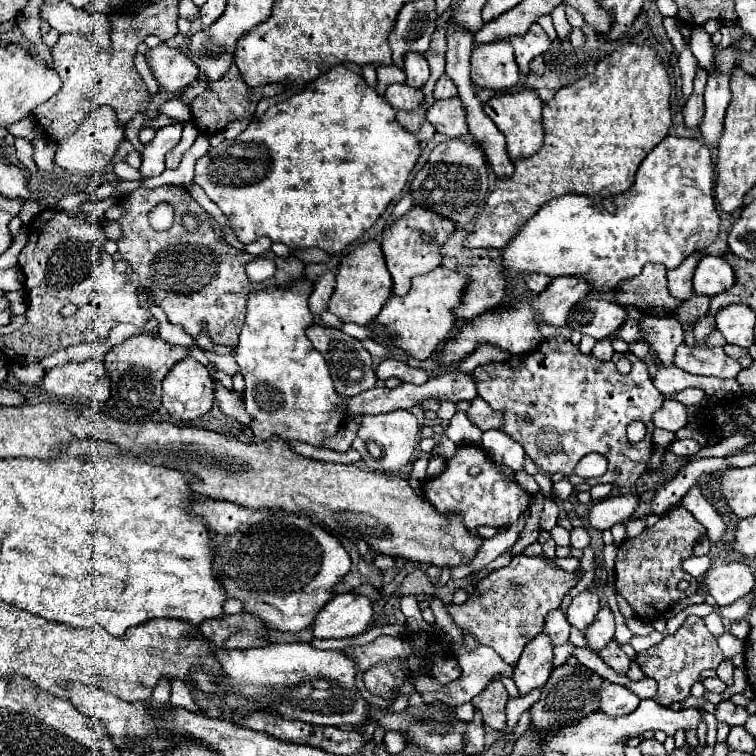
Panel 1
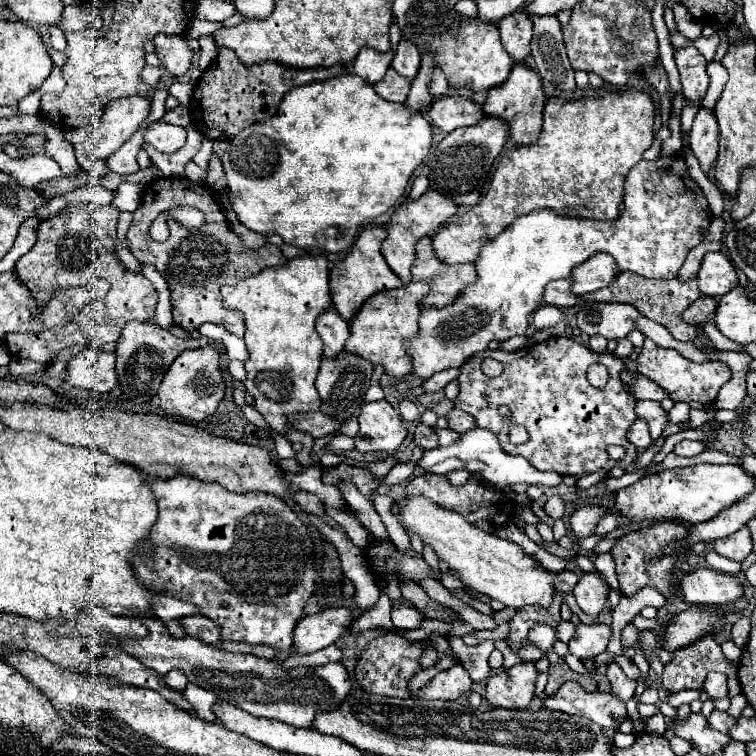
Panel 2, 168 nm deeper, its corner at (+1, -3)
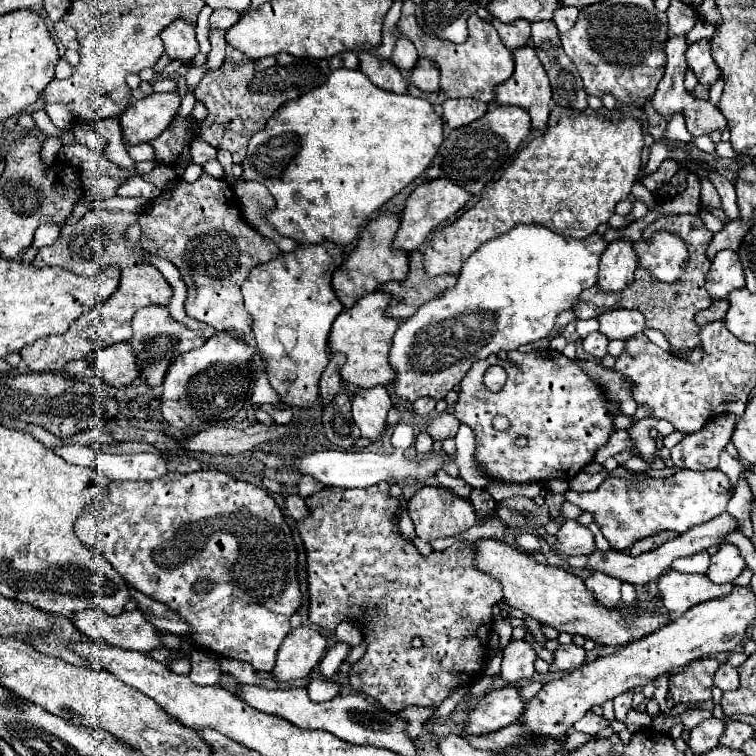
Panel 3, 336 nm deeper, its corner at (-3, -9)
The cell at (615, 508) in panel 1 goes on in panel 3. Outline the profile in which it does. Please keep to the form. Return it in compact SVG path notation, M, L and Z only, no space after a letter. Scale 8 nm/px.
M567 519L555 537L557 537L555 549L563 555L589 555L597 549L593 533L577 519Z

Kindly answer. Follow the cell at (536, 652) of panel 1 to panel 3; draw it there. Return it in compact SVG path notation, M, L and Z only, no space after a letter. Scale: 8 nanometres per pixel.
M515 685L489 691L479 699L475 709L469 713L467 733L481 735L507 727L523 717L525 701L521 699L521 689Z

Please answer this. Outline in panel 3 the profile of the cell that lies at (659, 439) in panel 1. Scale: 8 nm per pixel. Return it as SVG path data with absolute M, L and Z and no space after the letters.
M621 429L621 431L615 431L615 433L609 437L607 445L603 445L603 447L595 453L595 461L597 461L597 463L605 463L607 457L613 457L613 455L617 455L617 453L621 453L621 451L631 451L631 449L635 449L635 441L631 439L631 435L629 435L625 429Z

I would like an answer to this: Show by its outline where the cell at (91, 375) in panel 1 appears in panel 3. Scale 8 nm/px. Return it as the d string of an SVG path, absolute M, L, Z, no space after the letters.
M117 343L99 351L91 363L99 377L111 387L125 387L137 377L137 365L133 365L133 351L129 343Z

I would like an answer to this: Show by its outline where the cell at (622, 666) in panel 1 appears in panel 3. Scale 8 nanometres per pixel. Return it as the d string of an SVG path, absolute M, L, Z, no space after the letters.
M631 689L631 691L625 691L625 693L621 693L621 695L617 695L617 697L613 699L613 703L615 703L615 717L617 717L617 721L625 721L627 713L629 713L629 709L631 709L633 693L635 693L635 691Z

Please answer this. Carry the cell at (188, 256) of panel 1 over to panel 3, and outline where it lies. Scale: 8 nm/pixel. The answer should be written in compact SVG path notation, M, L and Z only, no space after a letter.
M203 173L195 183L179 181L173 189L163 191L151 201L151 205L143 213L139 213L139 225L143 231L141 245L145 245L145 249L153 255L169 259L179 269L189 293L185 301L185 311L189 317L209 323L217 331L229 331L241 337L251 333L251 317L249 313L245 313L243 307L241 283L247 279L249 271L255 265L275 259L281 251L271 239L263 237L259 231L243 221L237 197L223 179L213 179Z

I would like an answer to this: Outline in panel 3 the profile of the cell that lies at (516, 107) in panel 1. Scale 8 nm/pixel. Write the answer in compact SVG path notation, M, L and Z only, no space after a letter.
M527 45L525 49L517 49L517 53L513 53L515 57L515 73L509 81L501 83L495 89L495 103L499 105L515 105L521 107L529 113L531 117L531 129L541 133L547 127L547 119L549 119L549 101L551 101L551 85L549 85L549 77L537 57L537 53L533 51L531 45Z

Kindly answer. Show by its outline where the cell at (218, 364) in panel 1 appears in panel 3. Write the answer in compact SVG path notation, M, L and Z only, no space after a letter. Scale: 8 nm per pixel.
M147 307L147 309L141 309L135 313L133 321L131 321L131 327L133 327L133 337L131 337L131 347L133 347L133 353L135 353L135 359L137 359L137 369L139 369L139 379L143 379L143 383L151 389L163 385L163 379L165 379L165 373L169 369L169 365L173 363L173 359L177 359L181 353L185 351L191 351L195 347L201 347L205 343L205 339L195 333L195 331L189 331L187 327L175 323L169 313L167 313L167 307Z

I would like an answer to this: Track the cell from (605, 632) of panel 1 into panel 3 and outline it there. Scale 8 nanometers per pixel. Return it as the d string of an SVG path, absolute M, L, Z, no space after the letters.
M575 643L571 645L561 645L555 651L555 661L551 665L551 671L567 671L567 669L577 669L585 663L587 651Z

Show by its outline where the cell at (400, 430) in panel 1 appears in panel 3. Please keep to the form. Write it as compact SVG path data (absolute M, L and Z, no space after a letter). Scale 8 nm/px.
M371 387L371 389L361 389L353 397L353 419L357 427L361 429L361 437L367 437L371 443L379 443L387 431L387 413L391 409L391 397L385 387Z

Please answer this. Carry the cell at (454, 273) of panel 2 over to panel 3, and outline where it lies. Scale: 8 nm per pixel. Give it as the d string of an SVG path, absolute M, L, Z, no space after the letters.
M409 253L409 275L405 281L393 281L383 285L381 291L389 291L393 301L389 305L389 315L407 319L417 313L421 305L437 299L441 293L457 283L457 275L437 275L429 277L423 269L423 253Z

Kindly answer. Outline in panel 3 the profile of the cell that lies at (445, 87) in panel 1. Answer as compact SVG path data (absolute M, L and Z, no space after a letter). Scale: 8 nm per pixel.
M419 59L415 69L411 71L411 81L417 89L425 91L425 93L437 93L441 89L441 73L437 69L437 65L429 59Z

